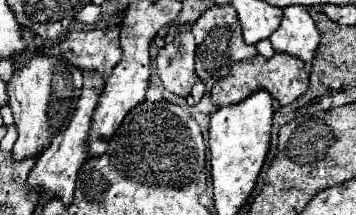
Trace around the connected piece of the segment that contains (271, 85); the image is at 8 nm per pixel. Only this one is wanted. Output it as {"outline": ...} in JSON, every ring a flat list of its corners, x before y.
{"outline":[[276,52,272,58,264,58,264,56,256,54,250,60,234,62,228,70,228,76,216,80,216,84,212,88,212,102,214,102,214,106,228,106,228,104,240,102,242,98,250,96,258,88,268,90,272,94,272,98,278,100,280,106,286,106,286,104,294,102,296,98,300,98,308,88,306,64,300,58,290,56,286,52]]}

